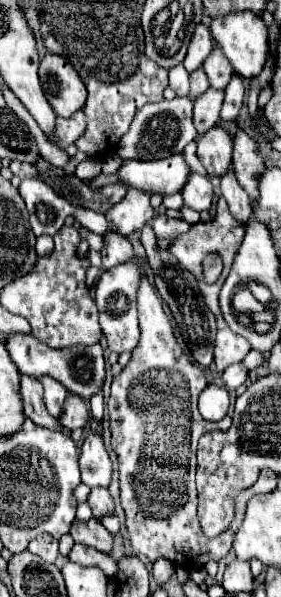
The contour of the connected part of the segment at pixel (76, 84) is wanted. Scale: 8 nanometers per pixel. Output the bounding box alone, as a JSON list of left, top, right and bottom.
[40,52,86,118]

